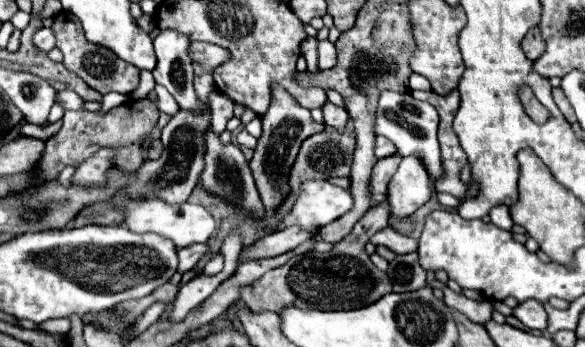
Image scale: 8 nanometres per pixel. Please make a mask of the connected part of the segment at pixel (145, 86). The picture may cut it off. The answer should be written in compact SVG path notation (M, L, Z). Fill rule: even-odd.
M141 72L141 82L137 86L137 90L129 96L131 100L141 100L141 98L147 98L147 94L155 88L155 80L153 80L153 74L151 72Z

